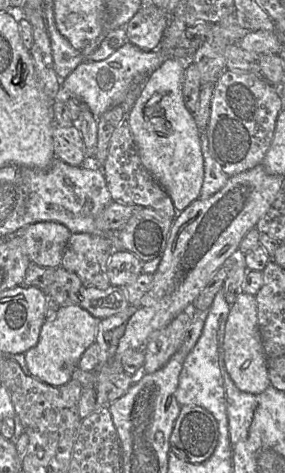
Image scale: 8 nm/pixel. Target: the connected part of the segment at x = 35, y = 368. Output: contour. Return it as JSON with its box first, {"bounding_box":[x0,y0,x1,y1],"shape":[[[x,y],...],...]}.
{"bounding_box":[24,304,99,386],"shape":[[[51,304],[37,345],[24,354],[30,374],[51,386],[63,386],[72,381],[72,373],[78,367],[81,356],[96,342],[99,321],[79,306],[54,307]]]}

